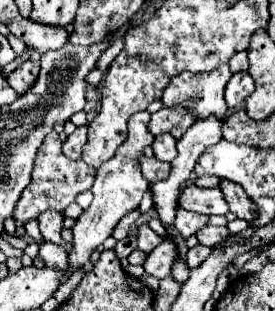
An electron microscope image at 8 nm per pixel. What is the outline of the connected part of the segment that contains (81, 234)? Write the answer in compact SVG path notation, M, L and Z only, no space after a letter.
M140 111L140 113L134 113L130 119L128 119L128 137L126 141L118 147L118 151L114 153L112 159L108 159L108 163L102 163L102 167L96 169L96 179L94 179L94 185L92 185L92 195L94 195L94 201L88 209L84 209L84 213L76 219L74 227L72 227L72 251L68 253L68 259L70 259L70 275L80 269L88 259L90 255L96 251L98 245L102 245L114 231L114 227L118 225L118 221L138 209L146 189L150 187L148 179L142 175L140 167L138 167L138 159L144 155L144 149L150 147L154 143L154 135L150 133L148 129L148 123L150 123L150 113L148 111Z

